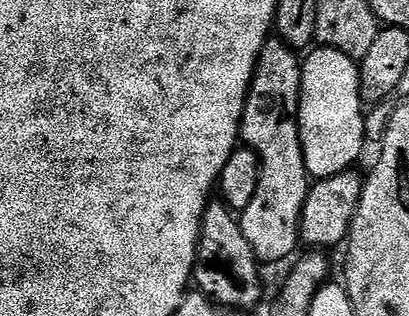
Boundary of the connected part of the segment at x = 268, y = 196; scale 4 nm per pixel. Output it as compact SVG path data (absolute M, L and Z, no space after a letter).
M269 39L256 63L256 73L248 88L248 101L240 119L240 140L248 143L247 147L254 153L258 175L256 188L247 197L248 205L244 213L239 213L238 219L246 242L250 242L257 258L265 261L286 259L296 244L301 243L300 215L310 187L300 141L301 67L301 57L283 40Z

